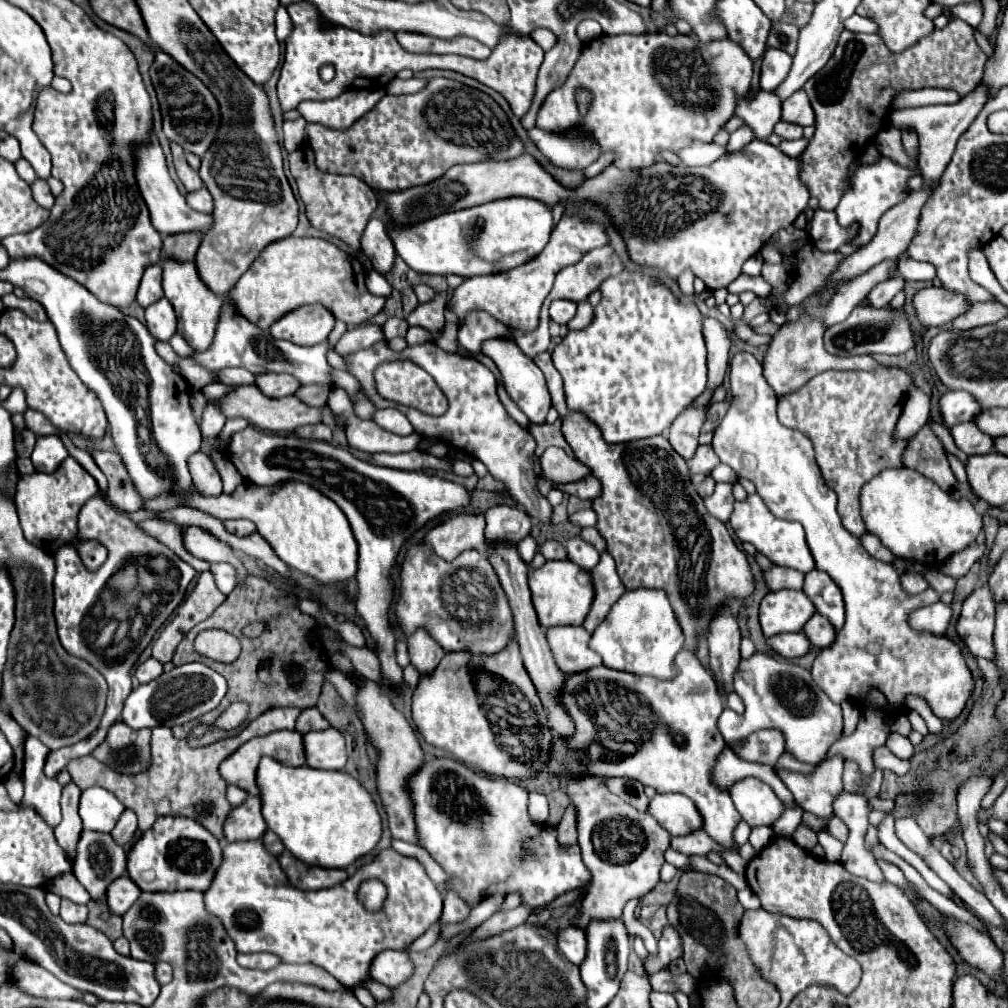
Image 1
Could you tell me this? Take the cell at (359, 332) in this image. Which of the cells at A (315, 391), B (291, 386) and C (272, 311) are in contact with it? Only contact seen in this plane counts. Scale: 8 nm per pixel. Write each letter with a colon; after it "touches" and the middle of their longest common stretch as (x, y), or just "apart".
A: apart
B: apart
C: touches (358, 324)

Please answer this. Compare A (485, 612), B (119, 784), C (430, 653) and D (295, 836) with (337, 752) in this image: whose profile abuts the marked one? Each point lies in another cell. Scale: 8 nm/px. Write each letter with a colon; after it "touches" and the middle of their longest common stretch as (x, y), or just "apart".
A: apart
B: touches (316, 730)
C: apart
D: touches (324, 769)

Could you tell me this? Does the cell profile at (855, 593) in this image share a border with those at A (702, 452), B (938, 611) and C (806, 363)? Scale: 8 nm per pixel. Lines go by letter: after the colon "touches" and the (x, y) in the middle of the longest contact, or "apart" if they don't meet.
A: touches (715, 452)
B: touches (920, 628)
C: touches (767, 381)

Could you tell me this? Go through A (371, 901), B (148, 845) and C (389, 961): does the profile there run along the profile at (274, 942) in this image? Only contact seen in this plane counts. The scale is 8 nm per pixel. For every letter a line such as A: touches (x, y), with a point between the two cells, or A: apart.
A: touches (384, 898)
B: touches (217, 869)
C: touches (378, 954)

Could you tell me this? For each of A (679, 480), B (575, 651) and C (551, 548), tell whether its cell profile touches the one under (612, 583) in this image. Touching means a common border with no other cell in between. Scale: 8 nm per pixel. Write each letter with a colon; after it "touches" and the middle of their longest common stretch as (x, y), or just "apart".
A: touches (616, 570)
B: touches (586, 629)
C: apart

